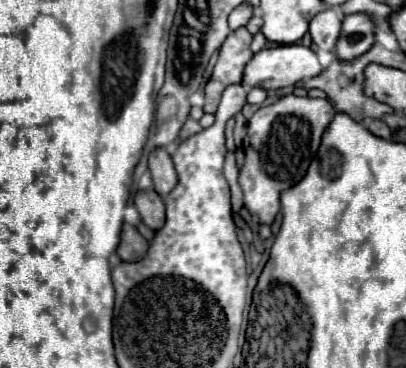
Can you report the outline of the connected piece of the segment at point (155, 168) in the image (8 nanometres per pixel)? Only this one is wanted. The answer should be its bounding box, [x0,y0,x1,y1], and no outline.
[149,148,177,198]

